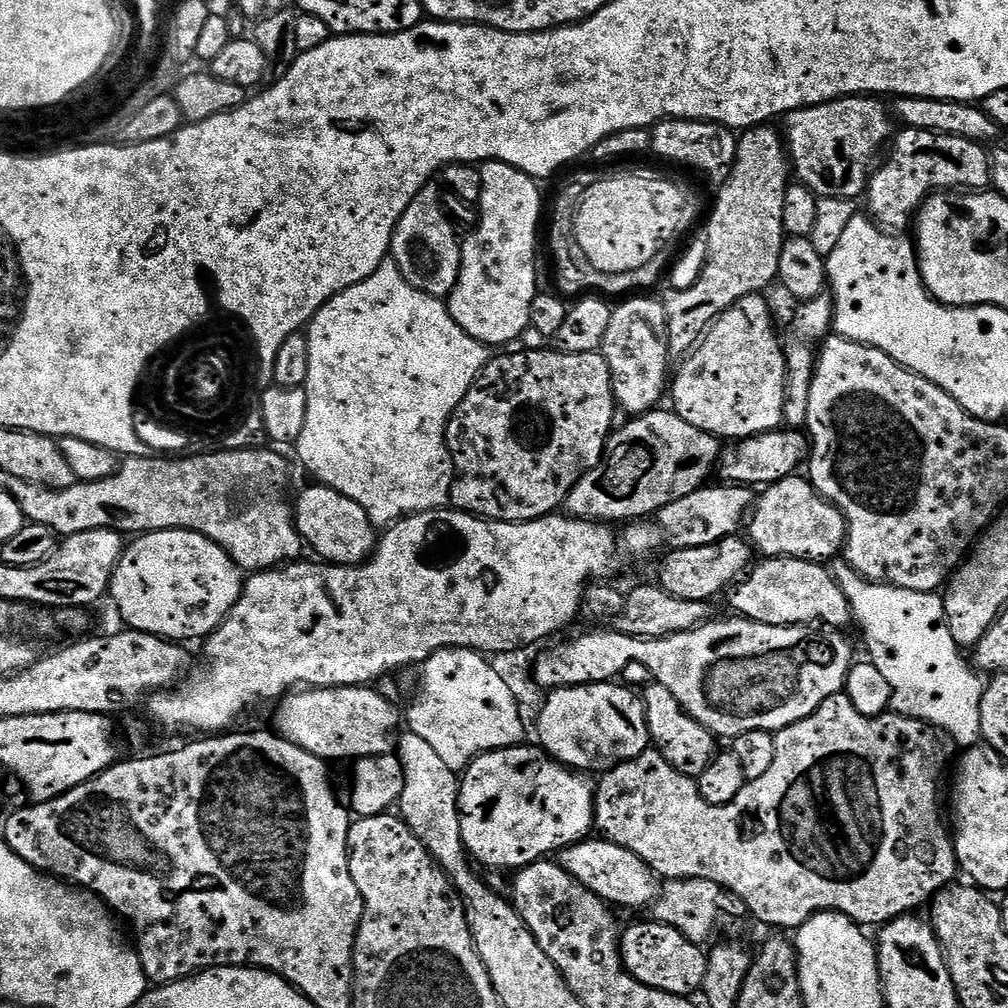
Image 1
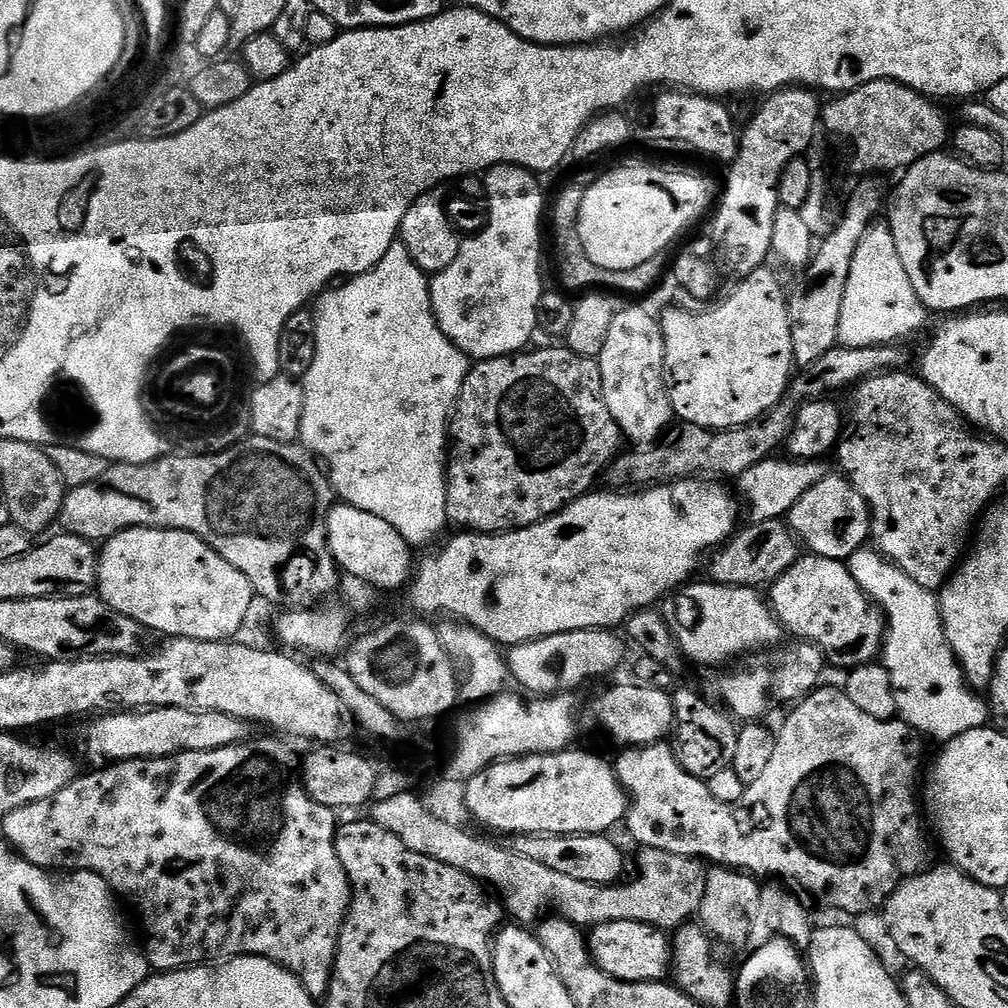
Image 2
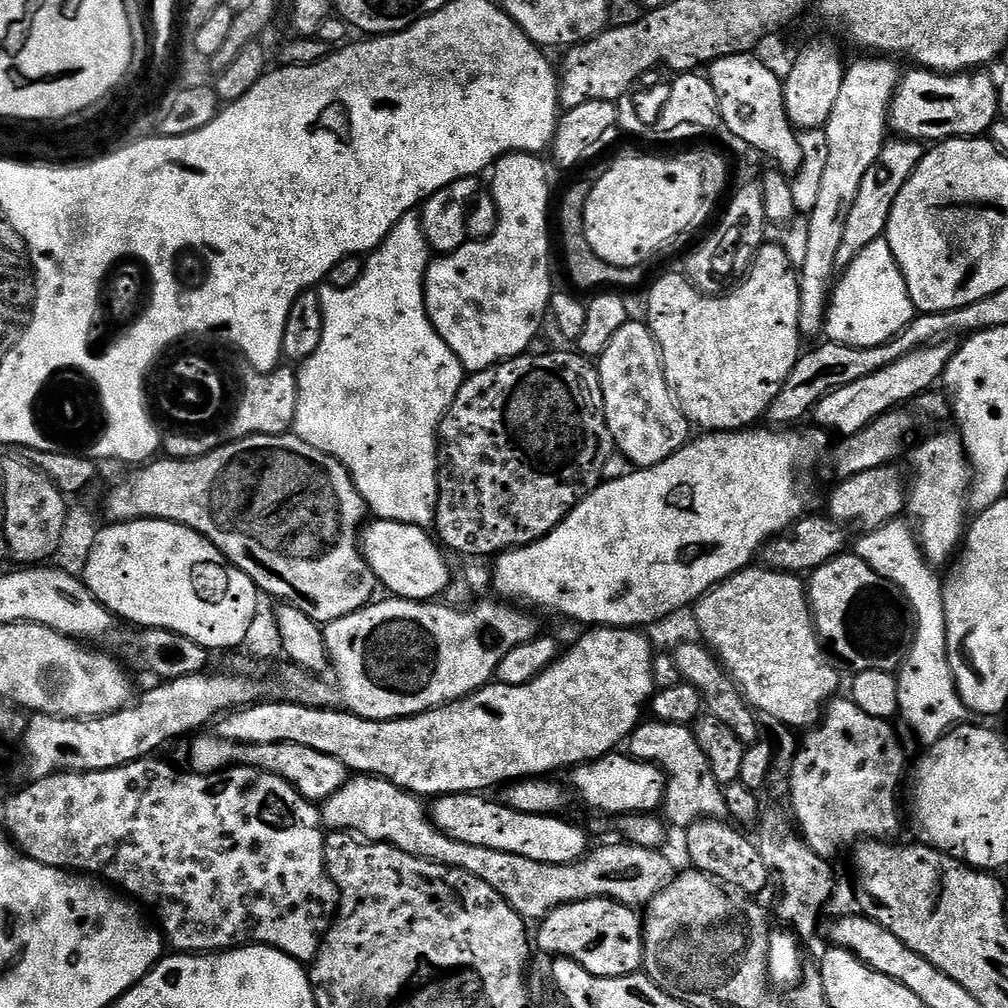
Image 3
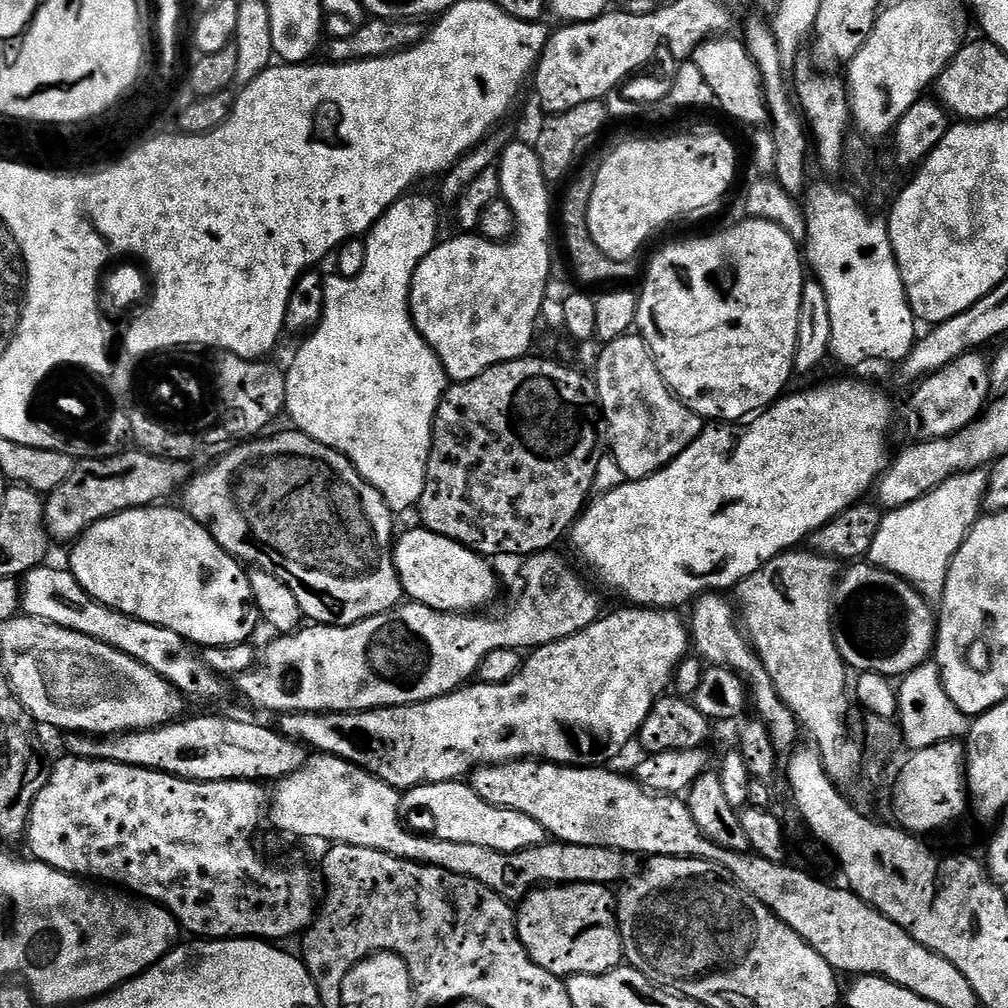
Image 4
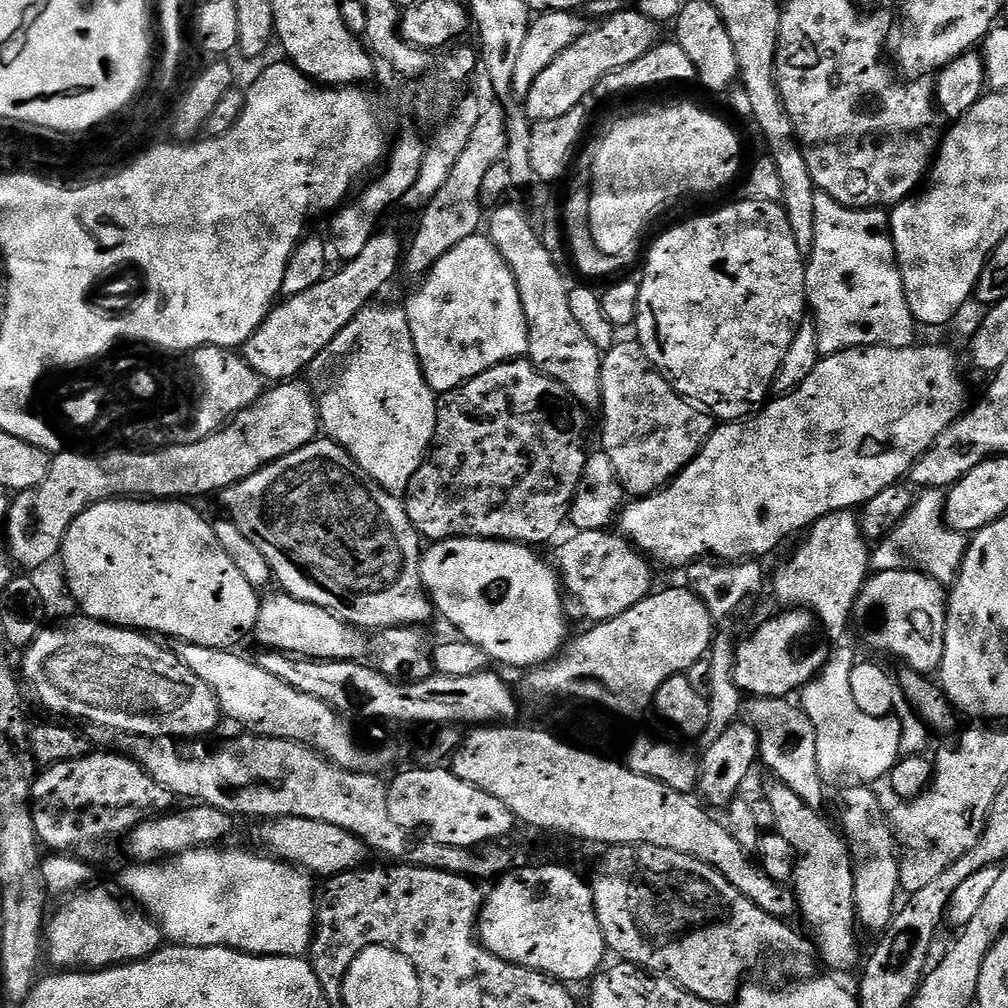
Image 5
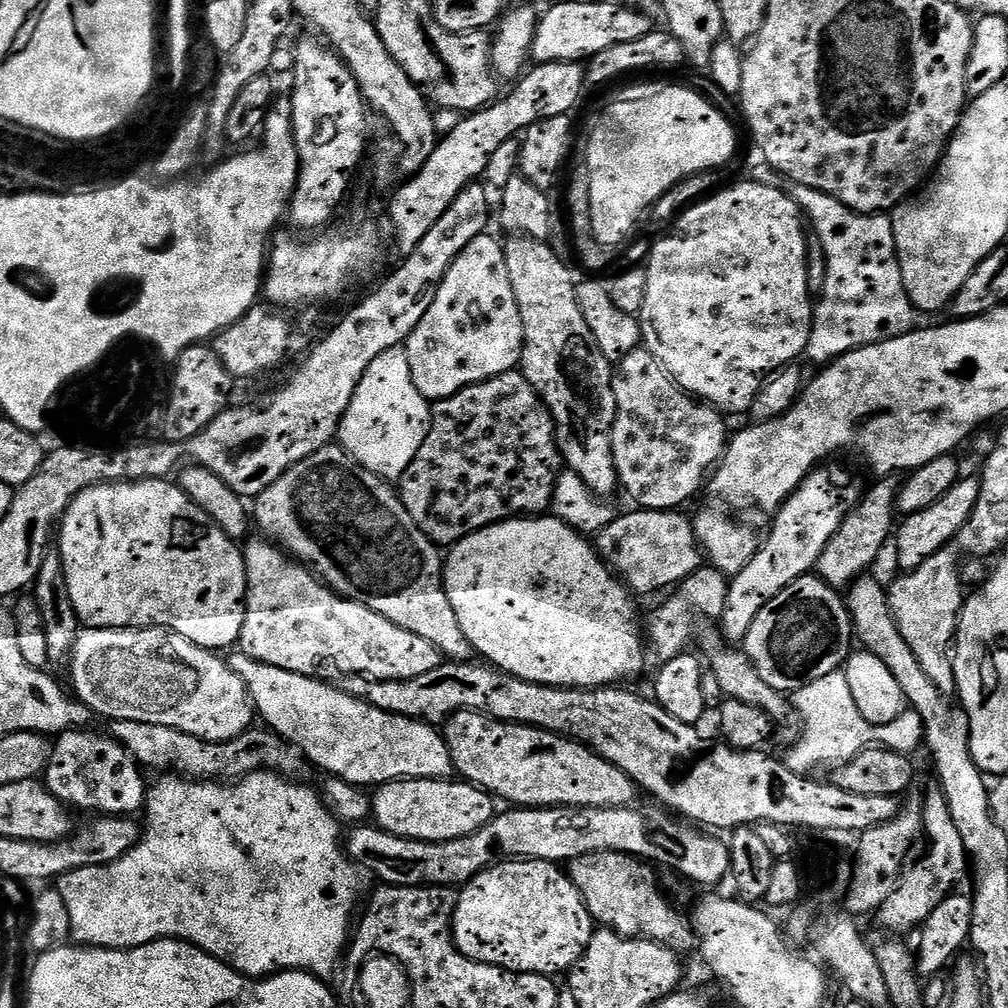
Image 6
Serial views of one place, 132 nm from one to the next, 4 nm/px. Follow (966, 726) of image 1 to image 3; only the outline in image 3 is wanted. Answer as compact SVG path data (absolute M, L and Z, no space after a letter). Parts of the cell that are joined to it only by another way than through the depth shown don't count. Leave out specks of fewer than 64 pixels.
M897 518L863 533L857 542L854 555L862 558L882 578L890 581L908 601L912 610L914 631L912 645L898 669L898 713L912 727L912 732L924 746L936 744L947 732L969 719L968 707L956 693L956 683L948 661L948 635L946 610L941 577L920 551L913 529L903 519Z

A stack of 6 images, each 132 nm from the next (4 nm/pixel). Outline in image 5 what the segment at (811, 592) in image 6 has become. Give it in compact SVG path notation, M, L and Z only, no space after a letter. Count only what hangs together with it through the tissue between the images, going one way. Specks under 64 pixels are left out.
M788 608L781 616L772 616L749 640L739 641L732 681L749 697L791 697L819 676L828 660L830 640L822 634L822 625L807 608Z

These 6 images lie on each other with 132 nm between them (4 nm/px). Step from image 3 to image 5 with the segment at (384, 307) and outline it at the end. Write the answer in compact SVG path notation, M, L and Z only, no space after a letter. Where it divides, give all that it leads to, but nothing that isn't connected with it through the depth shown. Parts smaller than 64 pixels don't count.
M364 308L346 325L333 342L331 351L348 352L356 349L344 364L344 373L336 385L318 400L320 422L327 439L335 440L351 456L359 468L374 482L378 482L393 496L403 497L408 491L414 474L424 464L424 458L432 447L436 433L437 393L426 382L420 369L418 354L414 350L414 338L410 334L408 314L400 308Z

